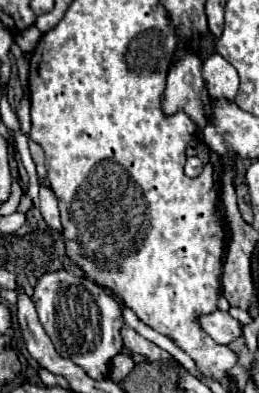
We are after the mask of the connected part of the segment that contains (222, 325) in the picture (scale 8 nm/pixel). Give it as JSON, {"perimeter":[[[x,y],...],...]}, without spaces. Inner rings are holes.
{"perimeter":[[[223,311],[203,315],[199,317],[199,323],[203,331],[221,345],[229,345],[243,335],[243,325],[237,319],[233,319],[229,313],[223,313]]]}

